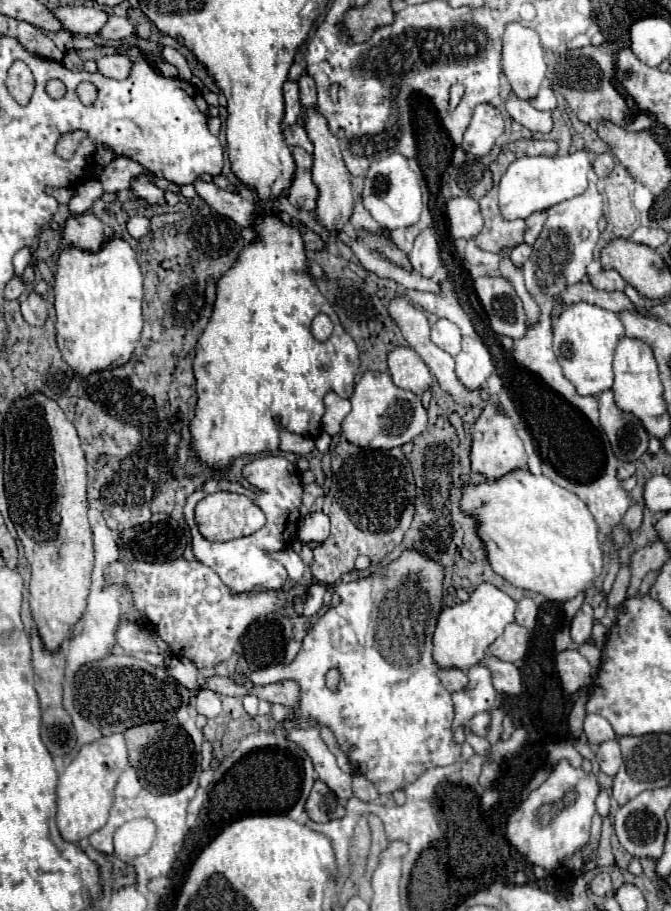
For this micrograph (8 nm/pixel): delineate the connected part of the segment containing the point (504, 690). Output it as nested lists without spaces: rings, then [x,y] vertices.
[[[485,656],[481,666],[487,666],[487,670],[491,670],[493,686],[499,694],[519,696],[523,692],[523,678],[521,678],[521,672],[515,664],[503,662],[493,656]]]

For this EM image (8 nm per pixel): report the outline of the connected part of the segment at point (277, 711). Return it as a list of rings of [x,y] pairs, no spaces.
[[[278,704],[271,705],[271,715],[276,721],[293,719],[295,717],[292,708]]]

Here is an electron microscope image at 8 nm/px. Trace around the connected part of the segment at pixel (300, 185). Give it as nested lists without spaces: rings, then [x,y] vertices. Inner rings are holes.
[[[293,148],[293,158],[295,158],[295,164],[297,164],[297,172],[295,172],[291,188],[287,190],[287,200],[291,204],[295,204],[299,210],[315,212],[319,188],[311,180],[313,156],[307,154],[303,148]]]

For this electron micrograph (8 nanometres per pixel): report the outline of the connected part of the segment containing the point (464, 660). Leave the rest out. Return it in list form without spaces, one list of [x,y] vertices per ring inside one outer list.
[[[483,582],[479,584],[467,602],[461,602],[453,608],[443,608],[437,618],[437,628],[433,634],[433,658],[441,668],[471,668],[475,666],[487,652],[489,644],[495,642],[505,630],[507,624],[515,620],[515,600],[501,592],[497,586]]]

